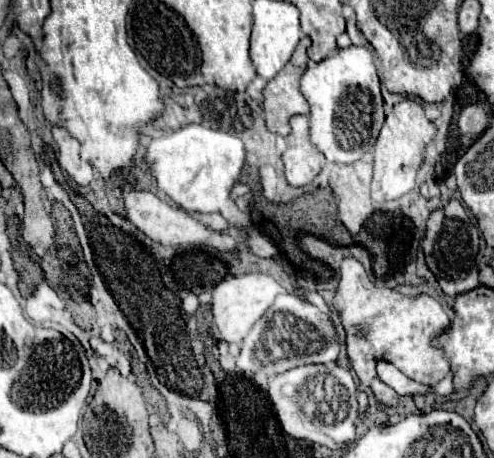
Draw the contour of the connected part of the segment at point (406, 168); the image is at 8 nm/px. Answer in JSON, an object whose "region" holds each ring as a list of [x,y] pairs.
{"region":[[[397,94],[389,96],[389,107],[393,111],[385,119],[385,125],[375,143],[375,151],[373,151],[375,171],[373,171],[373,185],[371,185],[371,195],[375,201],[399,199],[401,195],[409,193],[415,187],[415,175],[423,161],[425,147],[437,133],[437,127],[425,117],[421,103],[413,97],[404,98],[405,96],[397,96]]]}

